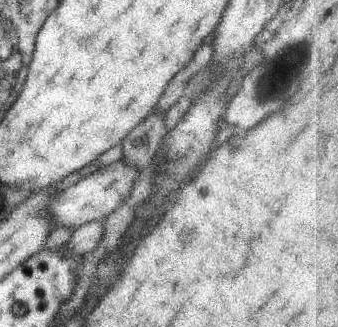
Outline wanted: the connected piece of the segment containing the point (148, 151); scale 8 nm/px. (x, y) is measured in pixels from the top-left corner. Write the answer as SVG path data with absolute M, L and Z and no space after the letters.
M150 111L124 138L122 142L123 163L143 169L157 153L158 144L167 133L164 111Z

